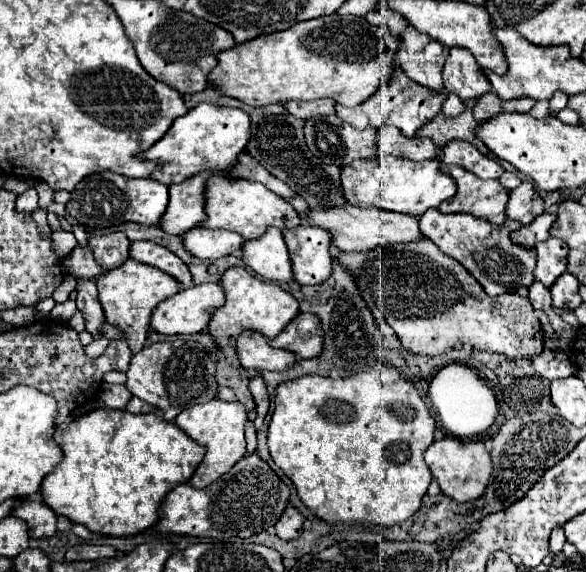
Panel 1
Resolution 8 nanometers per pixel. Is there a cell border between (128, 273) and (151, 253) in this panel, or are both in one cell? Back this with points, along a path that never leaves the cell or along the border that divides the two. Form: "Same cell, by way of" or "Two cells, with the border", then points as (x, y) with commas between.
Two cells, with the border (129, 258), (144, 263), (144, 265), (151, 265), (167, 273), (178, 281), (181, 288)

